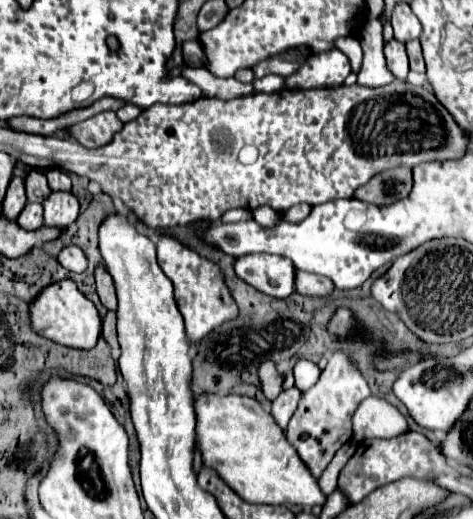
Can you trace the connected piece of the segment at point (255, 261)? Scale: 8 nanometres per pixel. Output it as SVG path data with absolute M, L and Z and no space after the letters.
M247 254L235 262L235 272L241 280L263 294L275 298L289 298L295 292L293 262L275 254Z

